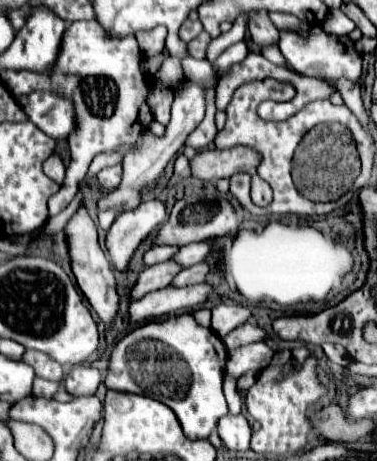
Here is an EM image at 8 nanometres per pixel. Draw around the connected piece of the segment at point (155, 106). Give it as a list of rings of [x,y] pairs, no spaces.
[[[153,77],[153,91],[149,93],[149,107],[151,107],[153,119],[157,119],[159,123],[167,125],[171,103],[173,103],[171,89],[163,87],[163,83],[157,77]]]

